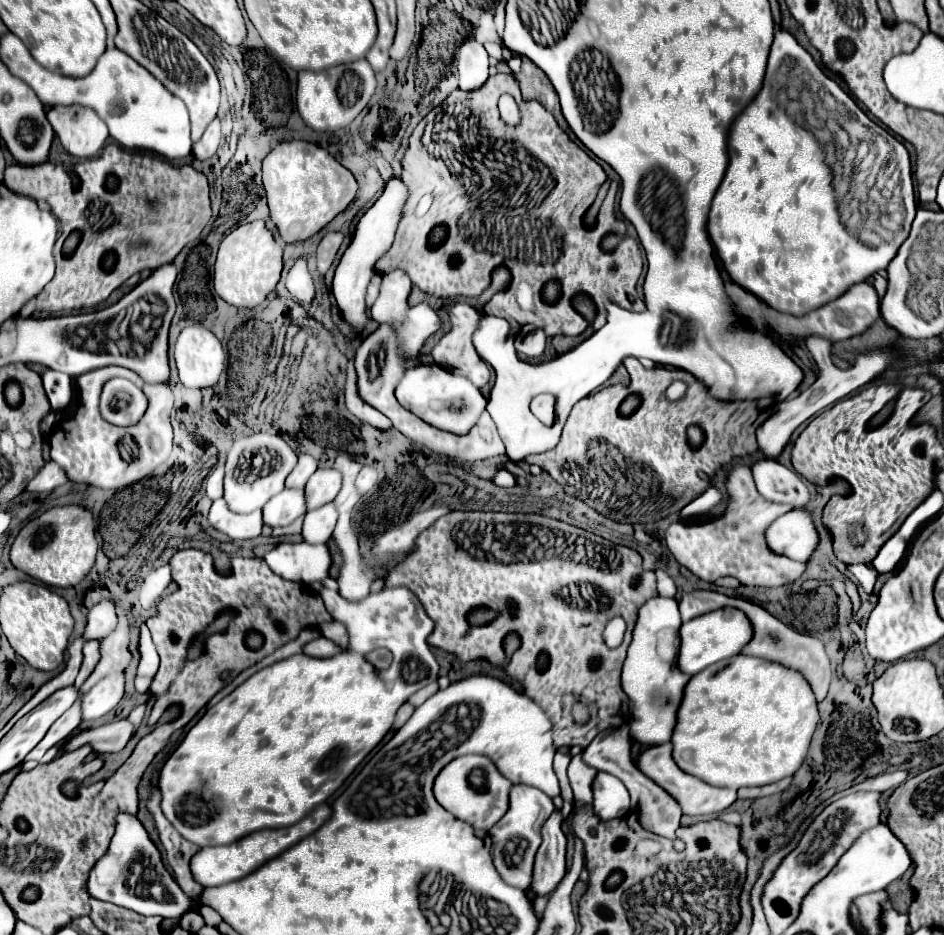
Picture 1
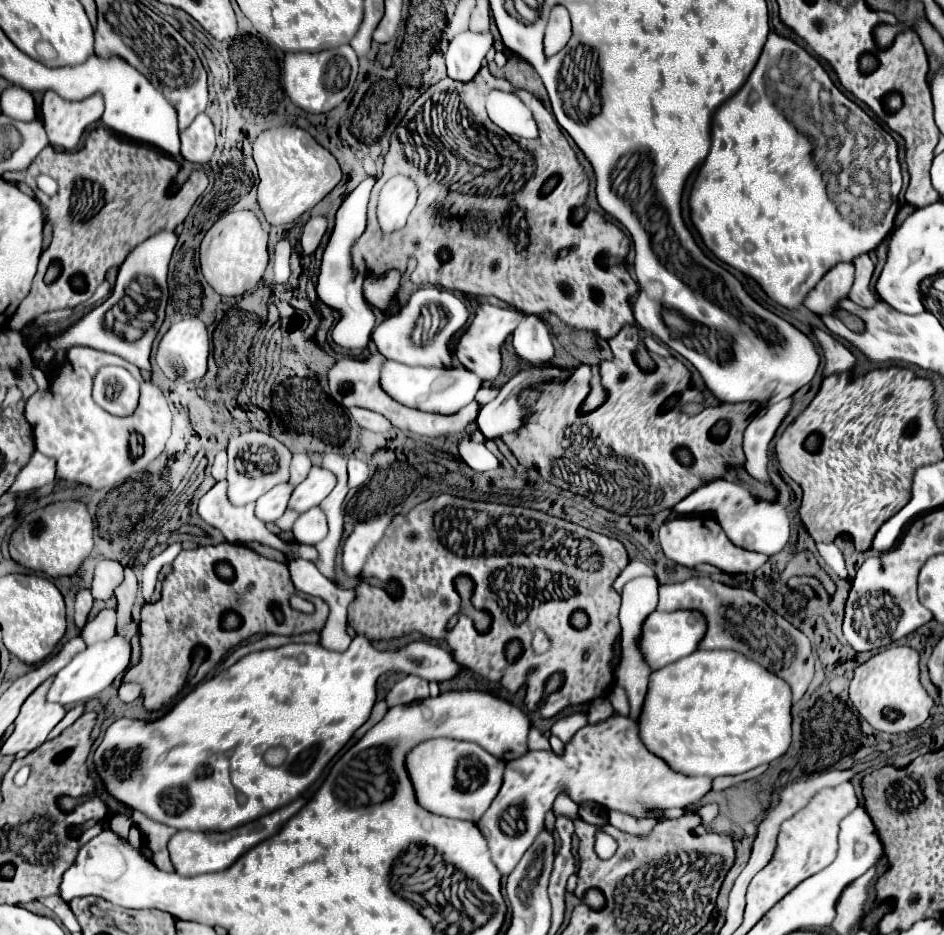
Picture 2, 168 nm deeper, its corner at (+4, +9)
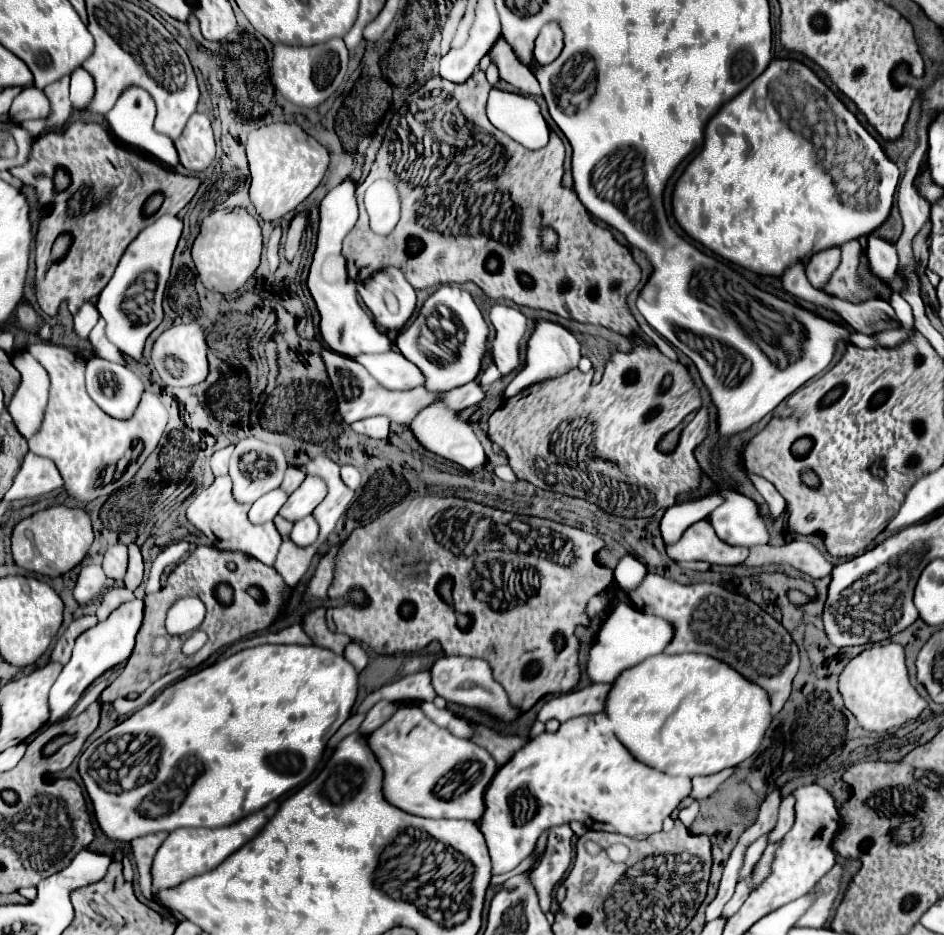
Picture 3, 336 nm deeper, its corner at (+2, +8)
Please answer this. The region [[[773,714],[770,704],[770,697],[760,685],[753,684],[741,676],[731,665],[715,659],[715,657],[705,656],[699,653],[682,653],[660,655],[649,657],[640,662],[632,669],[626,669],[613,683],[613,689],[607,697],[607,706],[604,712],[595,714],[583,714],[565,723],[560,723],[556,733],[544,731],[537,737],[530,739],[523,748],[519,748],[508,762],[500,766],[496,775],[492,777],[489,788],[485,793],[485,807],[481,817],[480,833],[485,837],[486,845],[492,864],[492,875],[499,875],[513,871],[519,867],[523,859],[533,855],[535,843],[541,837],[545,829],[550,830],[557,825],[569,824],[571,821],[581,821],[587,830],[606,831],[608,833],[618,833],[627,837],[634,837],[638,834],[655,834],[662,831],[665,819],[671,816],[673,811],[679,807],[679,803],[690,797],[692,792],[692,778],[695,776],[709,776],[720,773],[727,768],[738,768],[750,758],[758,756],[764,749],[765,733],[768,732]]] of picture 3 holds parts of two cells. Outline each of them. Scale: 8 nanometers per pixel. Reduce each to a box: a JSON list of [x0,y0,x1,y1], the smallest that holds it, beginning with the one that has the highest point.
[[605,653,773,778],[479,713,692,875]]

